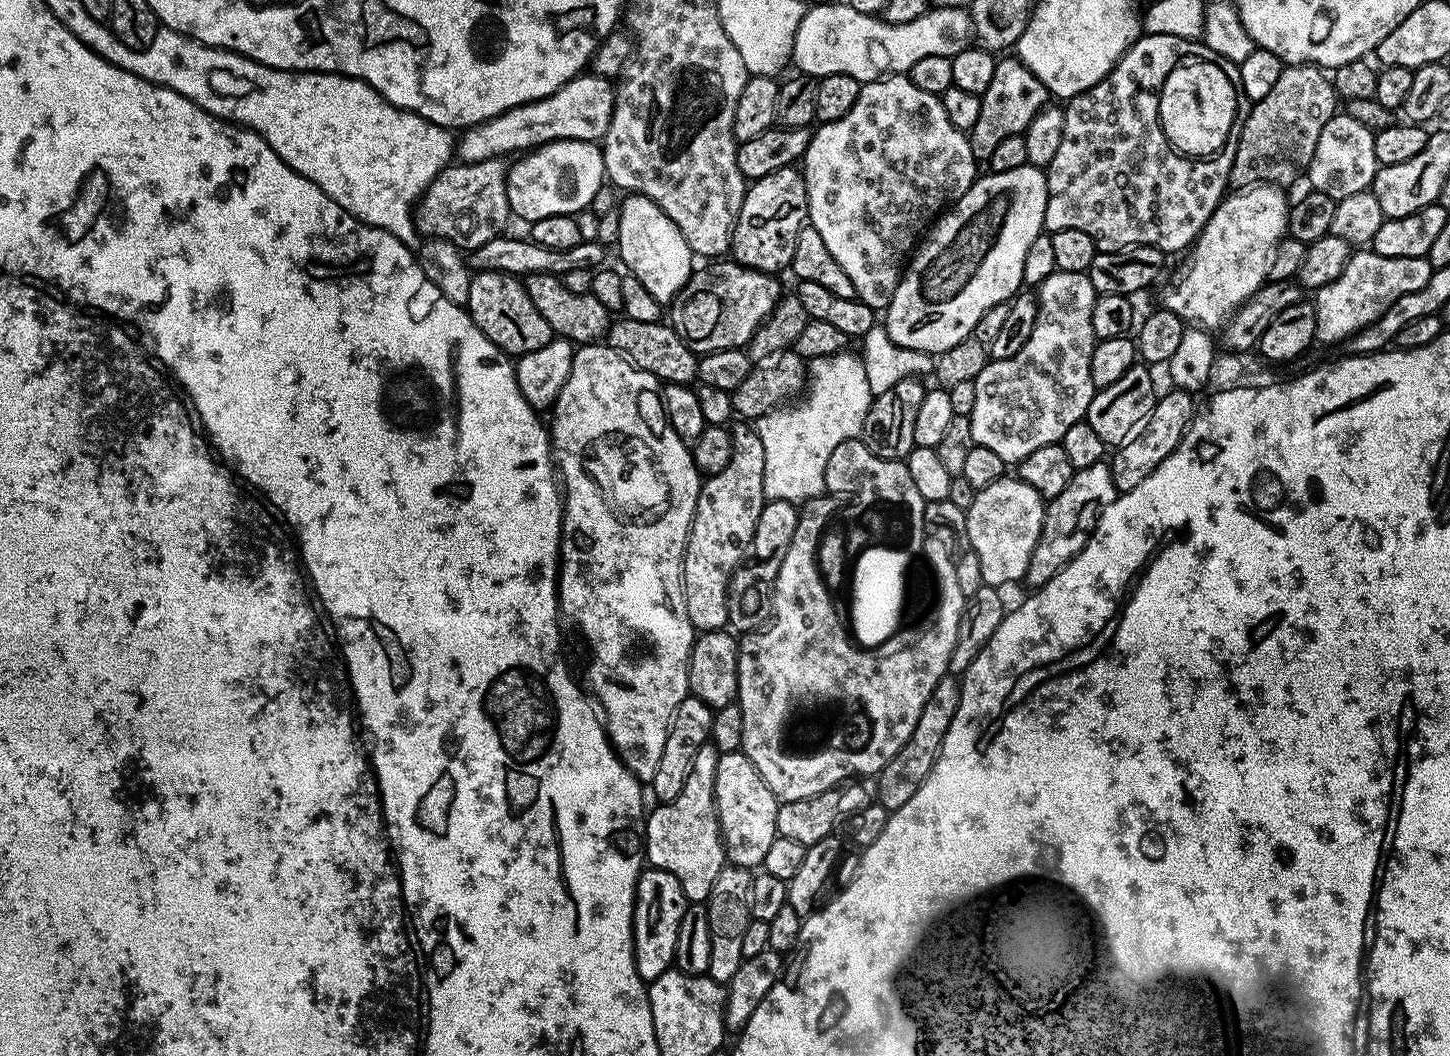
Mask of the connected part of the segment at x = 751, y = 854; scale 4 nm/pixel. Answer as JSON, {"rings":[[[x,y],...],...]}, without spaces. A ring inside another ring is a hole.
{"rings":[[[725,752],[721,753],[718,770],[715,771],[715,802],[716,802],[716,812],[719,814],[720,822],[720,834],[724,838],[724,851],[726,853],[727,859],[738,865],[740,868],[746,868],[749,870],[756,870],[761,867],[766,858],[766,850],[770,850],[770,842],[774,842],[776,835],[776,824],[777,824],[777,810],[779,808],[780,802],[776,793],[772,792],[771,788],[766,784],[765,780],[760,776],[761,769],[752,763],[743,754],[743,752]]]}

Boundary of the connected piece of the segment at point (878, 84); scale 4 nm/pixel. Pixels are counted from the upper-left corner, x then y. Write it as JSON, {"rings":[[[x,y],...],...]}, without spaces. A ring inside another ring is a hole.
{"rings":[[[889,74],[879,80],[867,81],[861,87],[858,102],[854,102],[850,114],[837,120],[821,123],[819,127],[820,129],[817,127],[813,131],[812,141],[802,161],[806,198],[808,199],[807,223],[814,230],[818,230],[822,242],[826,242],[826,250],[830,250],[830,254],[834,254],[834,262],[838,262],[838,266],[842,266],[842,270],[846,270],[850,282],[854,282],[856,299],[874,310],[887,309],[890,298],[894,298],[894,290],[898,290],[902,269],[905,267],[910,253],[919,245],[922,237],[932,227],[937,217],[960,200],[962,194],[966,194],[966,190],[970,190],[970,186],[978,179],[978,171],[976,172],[978,161],[972,153],[971,139],[965,133],[959,132],[954,126],[954,122],[950,122],[950,118],[946,118],[944,101],[941,97],[926,94],[926,90],[918,90],[918,86],[914,86],[914,82],[904,74]]]}

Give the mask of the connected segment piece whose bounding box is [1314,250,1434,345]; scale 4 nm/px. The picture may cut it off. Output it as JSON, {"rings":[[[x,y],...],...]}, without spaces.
{"rings":[[[1371,250],[1353,251],[1346,270],[1330,282],[1330,286],[1315,289],[1316,340],[1324,344],[1343,345],[1358,330],[1370,326],[1402,294],[1422,290],[1434,271],[1427,256],[1418,258],[1386,258]]]}

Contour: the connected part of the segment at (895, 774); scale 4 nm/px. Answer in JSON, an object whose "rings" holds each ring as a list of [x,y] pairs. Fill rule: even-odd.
{"rings":[[[945,674],[938,686],[930,690],[930,698],[926,698],[926,706],[922,706],[922,714],[918,714],[918,726],[914,726],[914,734],[910,734],[906,746],[902,746],[902,750],[898,750],[898,754],[894,754],[894,758],[890,758],[890,762],[886,762],[886,766],[875,777],[875,803],[883,806],[889,814],[906,806],[906,802],[914,798],[918,786],[922,786],[922,782],[930,774],[942,742],[950,730],[950,722],[954,722],[954,714],[958,714],[959,701],[960,680],[951,674]]]}

